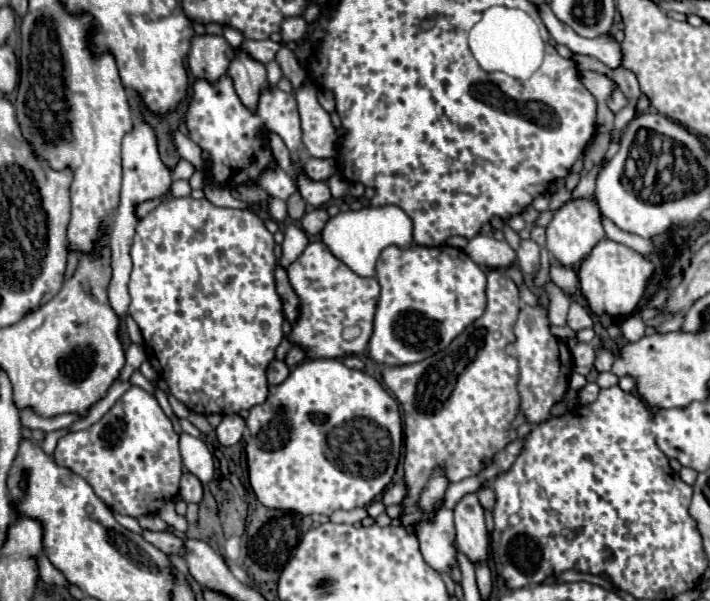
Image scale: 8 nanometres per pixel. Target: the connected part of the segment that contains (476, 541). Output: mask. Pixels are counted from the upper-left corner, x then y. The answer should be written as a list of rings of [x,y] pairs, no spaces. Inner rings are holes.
[[[476,493],[464,495],[454,507],[454,529],[458,549],[472,563],[488,557],[488,529],[484,525],[484,509]]]

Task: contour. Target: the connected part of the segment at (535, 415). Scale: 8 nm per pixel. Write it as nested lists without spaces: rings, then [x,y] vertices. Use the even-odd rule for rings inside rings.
[[[540,301],[536,307],[524,305],[520,309],[520,315],[514,323],[514,335],[516,335],[516,341],[508,347],[508,353],[512,353],[520,363],[520,375],[518,375],[520,413],[526,417],[528,423],[538,425],[552,417],[552,407],[564,401],[564,395],[568,393],[568,377],[572,373],[572,355],[568,345],[562,339],[552,335],[548,309]]]

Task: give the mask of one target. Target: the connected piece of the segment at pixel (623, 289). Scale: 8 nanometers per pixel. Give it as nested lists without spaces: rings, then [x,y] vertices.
[[[602,239],[590,255],[582,261],[582,267],[578,271],[580,279],[580,293],[588,301],[590,309],[600,315],[600,313],[610,313],[610,315],[630,315],[648,285],[648,279],[654,275],[656,267],[654,263],[646,261],[640,253],[632,251],[630,247],[624,247],[620,243],[614,243],[610,239]]]

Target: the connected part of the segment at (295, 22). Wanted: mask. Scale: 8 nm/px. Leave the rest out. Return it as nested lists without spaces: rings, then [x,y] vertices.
[[[298,15],[298,17],[286,17],[282,21],[282,27],[280,27],[280,35],[282,35],[282,41],[288,43],[288,41],[300,41],[308,31],[308,23]]]

